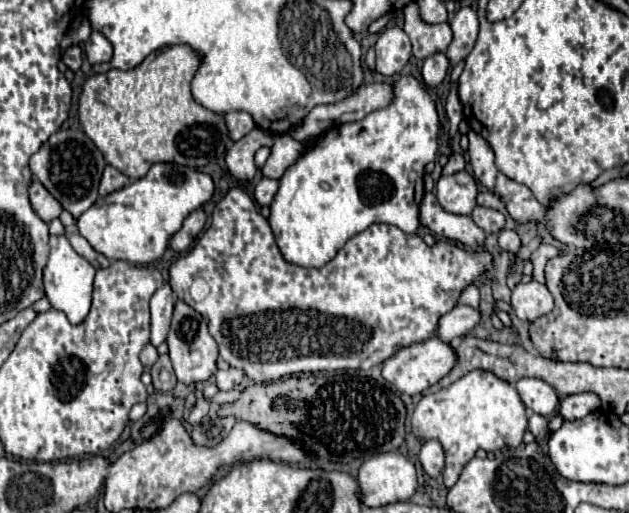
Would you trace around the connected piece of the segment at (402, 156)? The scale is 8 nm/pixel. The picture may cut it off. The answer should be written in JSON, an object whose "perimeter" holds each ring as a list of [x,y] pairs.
{"perimeter":[[[403,76],[393,90],[395,100],[387,108],[375,110],[363,120],[339,124],[327,130],[279,180],[279,192],[271,204],[269,224],[287,262],[303,268],[321,268],[335,258],[337,250],[349,238],[377,222],[399,226],[407,234],[417,232],[419,202],[423,198],[423,172],[425,164],[437,156],[439,118],[433,100],[413,76]]]}

